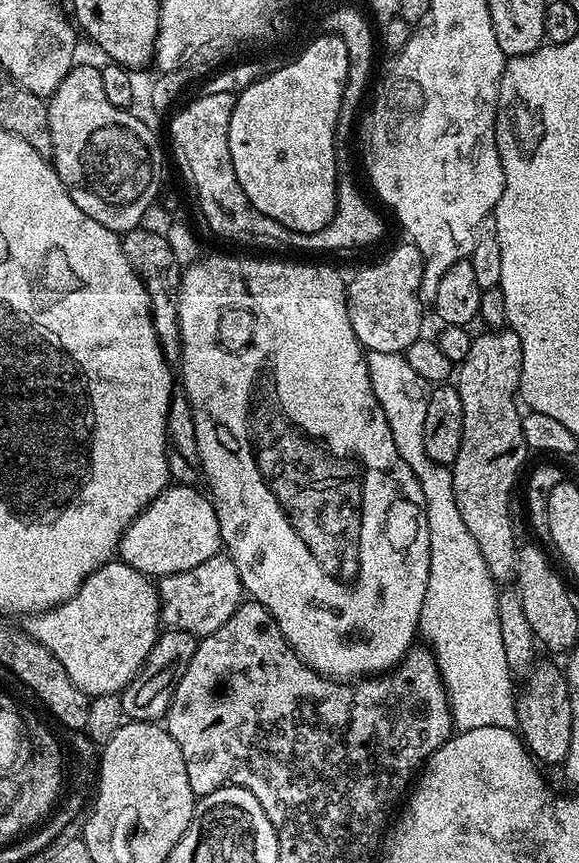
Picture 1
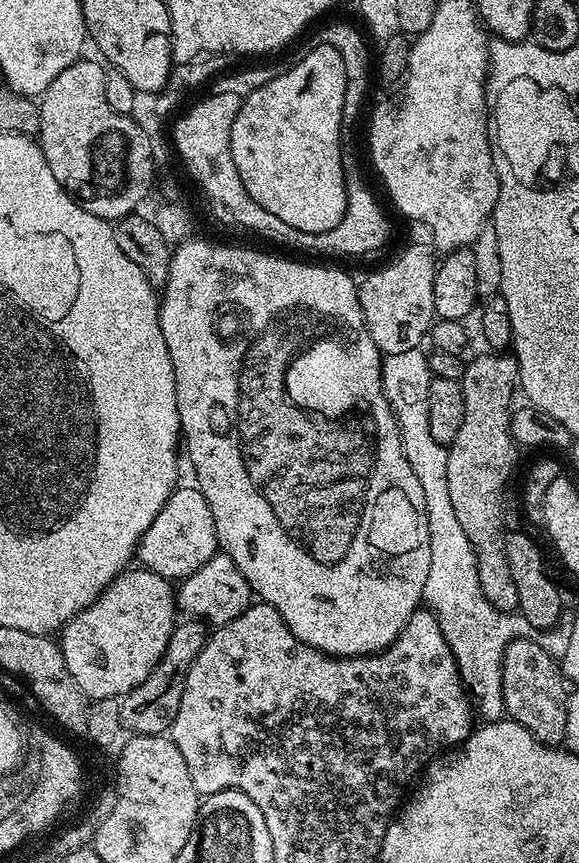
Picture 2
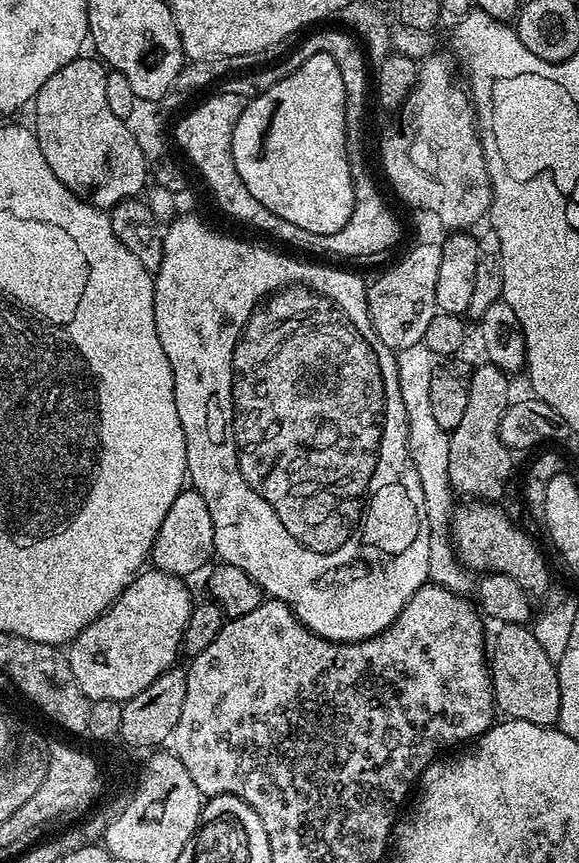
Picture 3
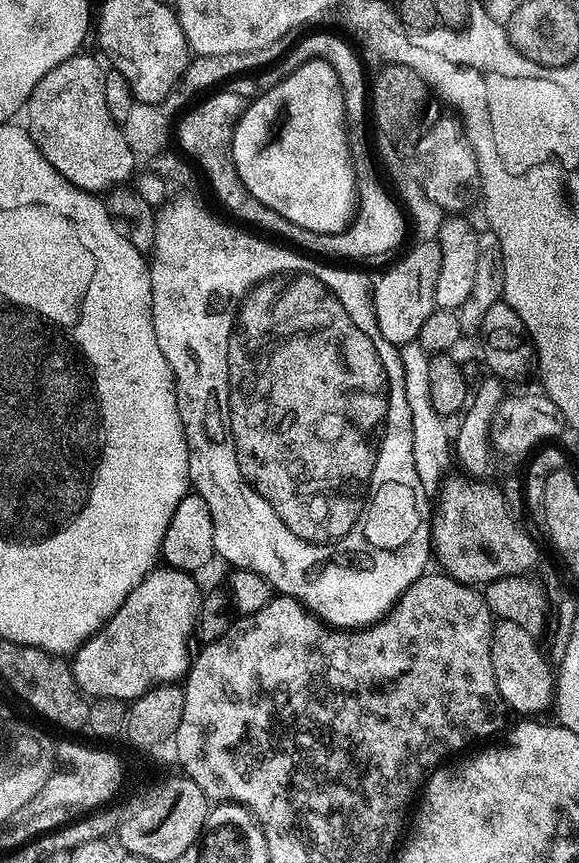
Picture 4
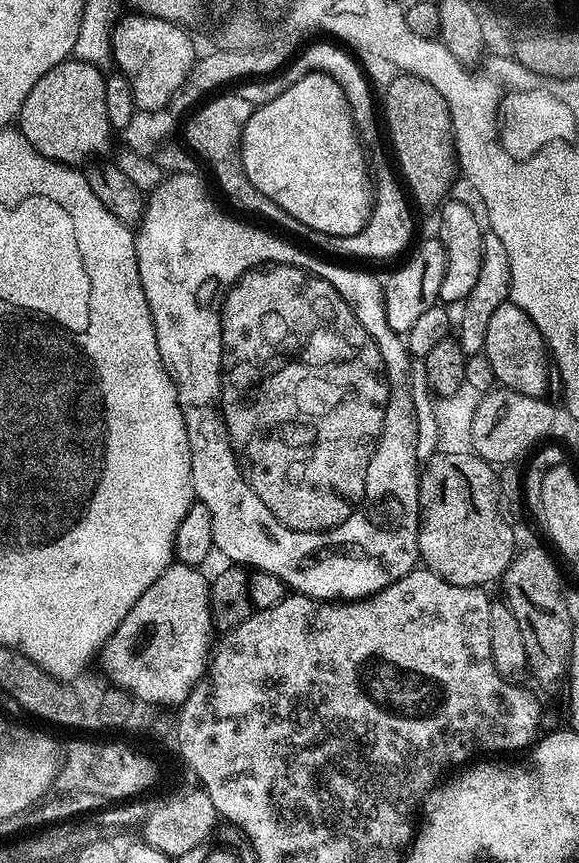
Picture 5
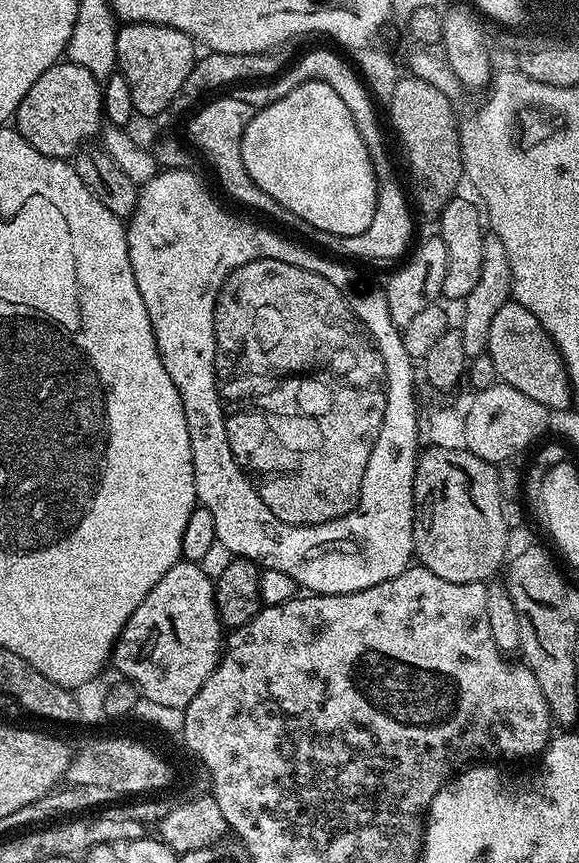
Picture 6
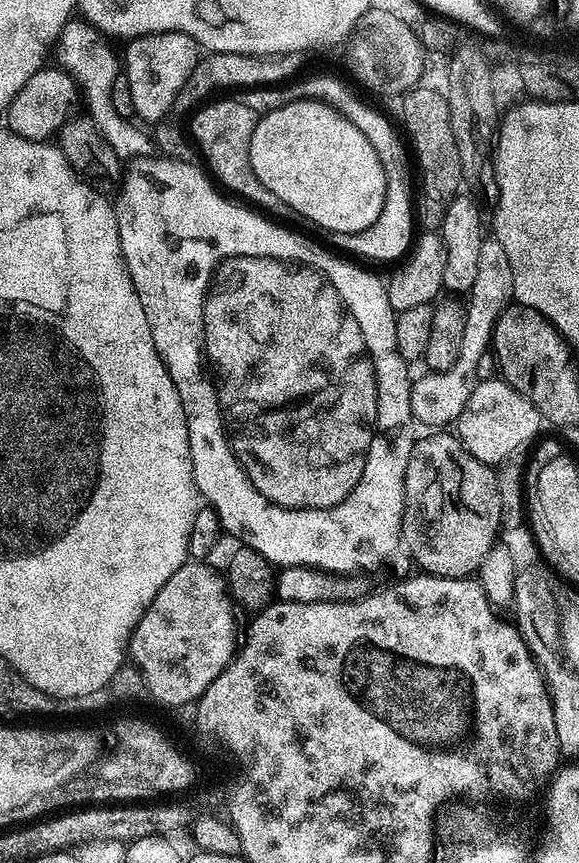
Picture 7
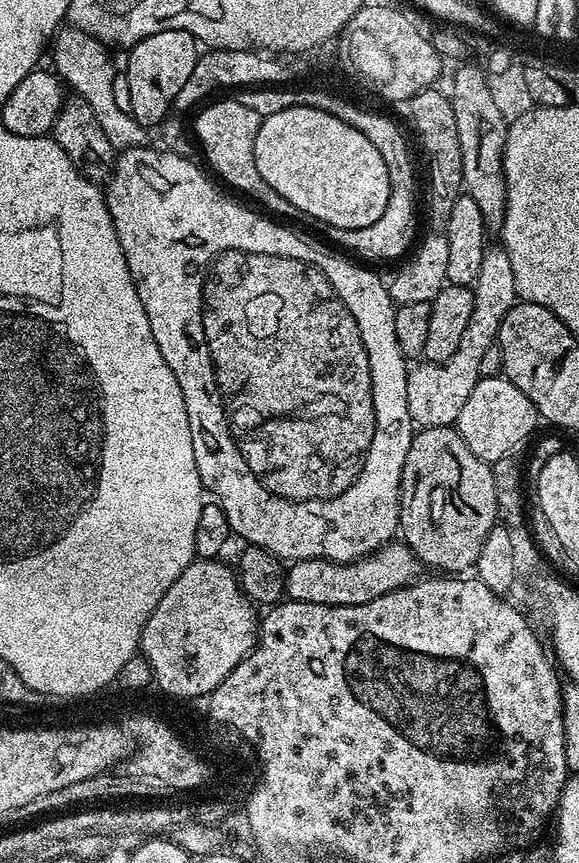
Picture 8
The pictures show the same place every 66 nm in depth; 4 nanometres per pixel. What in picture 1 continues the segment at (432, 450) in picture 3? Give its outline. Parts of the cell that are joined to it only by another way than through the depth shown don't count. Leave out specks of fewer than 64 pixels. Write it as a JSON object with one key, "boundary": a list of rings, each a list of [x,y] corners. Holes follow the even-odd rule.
{"boundary":[[[368,352],[366,359],[372,400],[378,405],[382,420],[388,423],[387,435],[392,437],[406,466],[414,470],[418,486],[422,486],[428,523],[430,570],[418,632],[428,639],[425,640],[427,647],[436,657],[453,725],[460,730],[474,730],[478,726],[515,729],[518,692],[515,687],[512,689],[514,673],[506,662],[502,622],[498,616],[498,585],[488,572],[486,558],[482,558],[482,550],[478,550],[474,534],[466,530],[466,522],[462,522],[462,514],[458,514],[451,467],[434,463],[430,454],[426,454],[426,441],[422,438],[430,384],[410,366],[403,352]]]}

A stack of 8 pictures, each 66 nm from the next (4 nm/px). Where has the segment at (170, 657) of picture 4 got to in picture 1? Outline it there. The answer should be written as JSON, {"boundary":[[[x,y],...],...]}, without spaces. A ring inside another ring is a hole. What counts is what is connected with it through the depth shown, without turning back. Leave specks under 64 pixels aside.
{"boundary":[[[113,558],[106,564],[93,570],[82,582],[82,586],[66,602],[49,608],[47,612],[32,614],[22,624],[23,631],[32,636],[39,644],[46,646],[58,662],[62,662],[70,682],[78,686],[90,698],[100,695],[123,692],[140,667],[146,662],[154,642],[160,637],[162,621],[160,619],[160,593],[157,585],[149,577],[119,558]]]}

